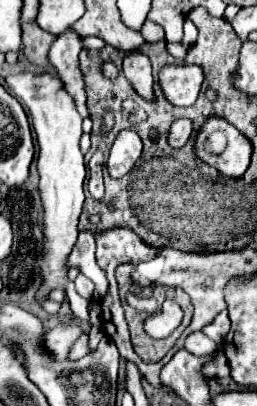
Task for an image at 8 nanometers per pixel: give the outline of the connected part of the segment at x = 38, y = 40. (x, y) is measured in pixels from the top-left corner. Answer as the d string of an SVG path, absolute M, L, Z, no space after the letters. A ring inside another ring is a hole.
M27 23L23 25L23 45L25 45L25 57L43 67L43 71L55 73L55 69L51 67L49 59L47 59L47 51L51 47L55 37L51 37L49 33L45 33L43 29L39 29L35 23Z

